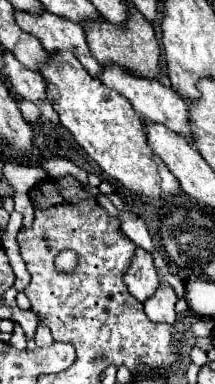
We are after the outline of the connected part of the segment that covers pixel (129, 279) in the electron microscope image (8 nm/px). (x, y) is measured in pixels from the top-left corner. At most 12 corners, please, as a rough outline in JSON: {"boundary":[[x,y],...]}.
{"boundary":[[135,250],[125,284],[139,302],[157,292],[153,256]]}

